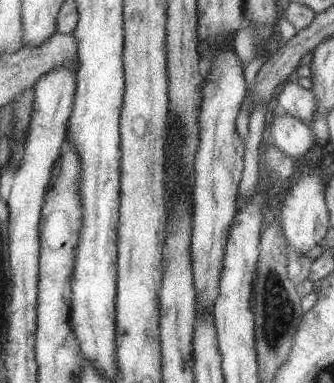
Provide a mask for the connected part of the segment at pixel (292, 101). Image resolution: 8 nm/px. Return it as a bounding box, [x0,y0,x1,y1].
[277,81,316,122]

